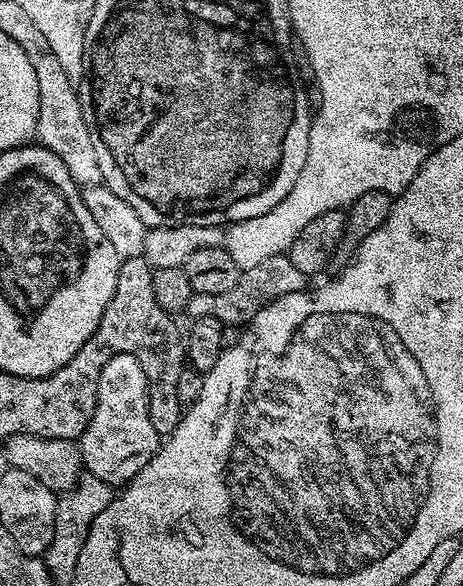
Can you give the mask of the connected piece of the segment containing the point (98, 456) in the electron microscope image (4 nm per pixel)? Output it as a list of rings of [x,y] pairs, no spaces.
[[[113,353],[105,360],[100,369],[98,379],[98,399],[94,407],[94,415],[78,438],[80,447],[80,460],[83,468],[91,476],[98,477],[107,485],[123,487],[127,485],[146,463],[160,450],[162,434],[154,431],[154,423],[150,419],[150,407],[148,406],[148,376],[139,359],[133,353]]]

